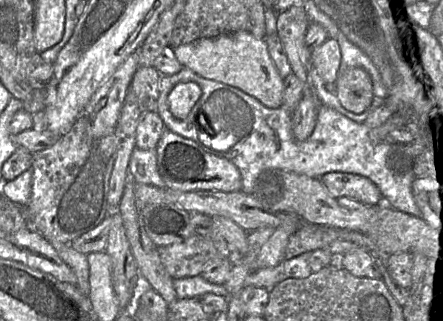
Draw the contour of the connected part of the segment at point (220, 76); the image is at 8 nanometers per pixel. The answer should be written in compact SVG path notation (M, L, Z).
M247 31L202 38L173 49L178 62L199 76L235 87L257 99L267 108L282 106L284 78L273 64L264 39Z

